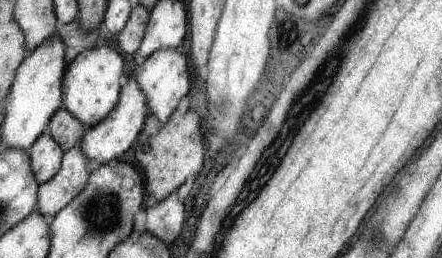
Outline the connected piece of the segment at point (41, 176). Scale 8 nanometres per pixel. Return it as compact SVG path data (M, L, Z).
M47 131L26 152L31 156L31 168L40 184L46 184L62 167L63 148Z

